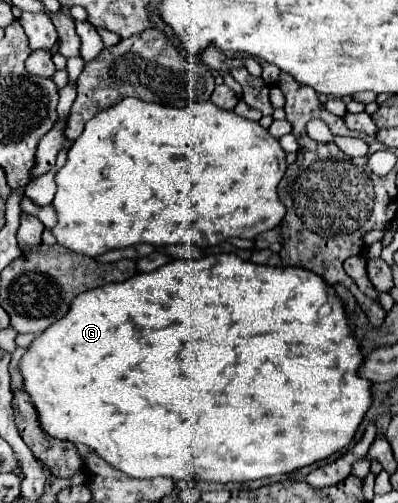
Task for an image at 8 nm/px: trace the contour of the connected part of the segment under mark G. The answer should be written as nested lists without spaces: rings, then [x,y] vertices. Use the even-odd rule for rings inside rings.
[[[220,253],[206,255],[196,261],[174,259],[156,271],[138,273],[124,283],[108,283],[78,295],[72,301],[70,311],[32,341],[20,361],[20,373],[24,375],[24,389],[30,393],[32,403],[40,413],[40,423],[48,435],[88,445],[108,465],[130,477],[230,483],[286,475],[328,459],[348,447],[364,415],[372,407],[374,383],[356,375],[360,359],[364,359],[364,353],[356,339],[356,327],[346,313],[344,301],[336,295],[334,287],[324,283],[324,279],[312,275],[312,271],[304,271],[304,267],[256,265],[240,259],[236,253]]]

